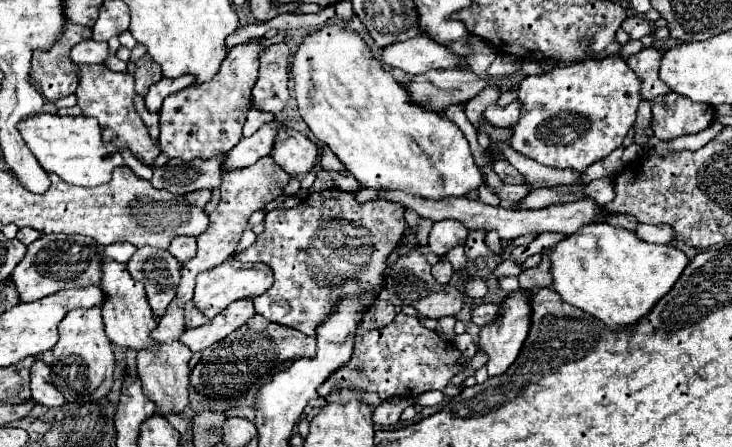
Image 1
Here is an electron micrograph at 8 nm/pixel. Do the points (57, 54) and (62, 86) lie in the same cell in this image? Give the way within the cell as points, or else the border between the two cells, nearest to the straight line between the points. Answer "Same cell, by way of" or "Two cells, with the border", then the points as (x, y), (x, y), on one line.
Same cell, by way of (56, 69), (66, 84)

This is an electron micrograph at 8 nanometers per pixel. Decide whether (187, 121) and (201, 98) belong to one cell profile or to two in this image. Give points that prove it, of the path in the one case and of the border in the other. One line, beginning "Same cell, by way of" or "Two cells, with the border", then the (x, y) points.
Same cell, by way of (193, 109)

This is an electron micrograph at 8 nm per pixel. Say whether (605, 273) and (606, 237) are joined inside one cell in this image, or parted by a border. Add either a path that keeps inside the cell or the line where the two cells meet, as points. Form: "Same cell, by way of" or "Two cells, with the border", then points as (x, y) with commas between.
Same cell, by way of (610, 268)

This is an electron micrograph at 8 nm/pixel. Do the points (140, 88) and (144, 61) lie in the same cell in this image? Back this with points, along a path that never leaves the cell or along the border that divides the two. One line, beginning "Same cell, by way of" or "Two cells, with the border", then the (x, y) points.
Same cell, by way of (143, 75)

